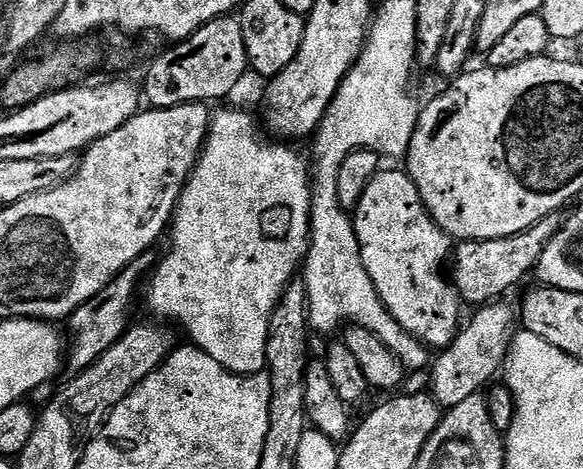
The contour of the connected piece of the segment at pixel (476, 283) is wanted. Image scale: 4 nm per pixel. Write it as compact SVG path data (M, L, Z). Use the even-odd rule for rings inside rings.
M552 214L541 218L541 222L529 226L529 230L521 234L492 240L462 241L453 252L455 269L449 272L455 289L459 291L460 301L464 305L482 306L506 297L503 295L510 288L517 287L530 272L532 275L538 269L541 254L558 230L560 223L560 217Z

